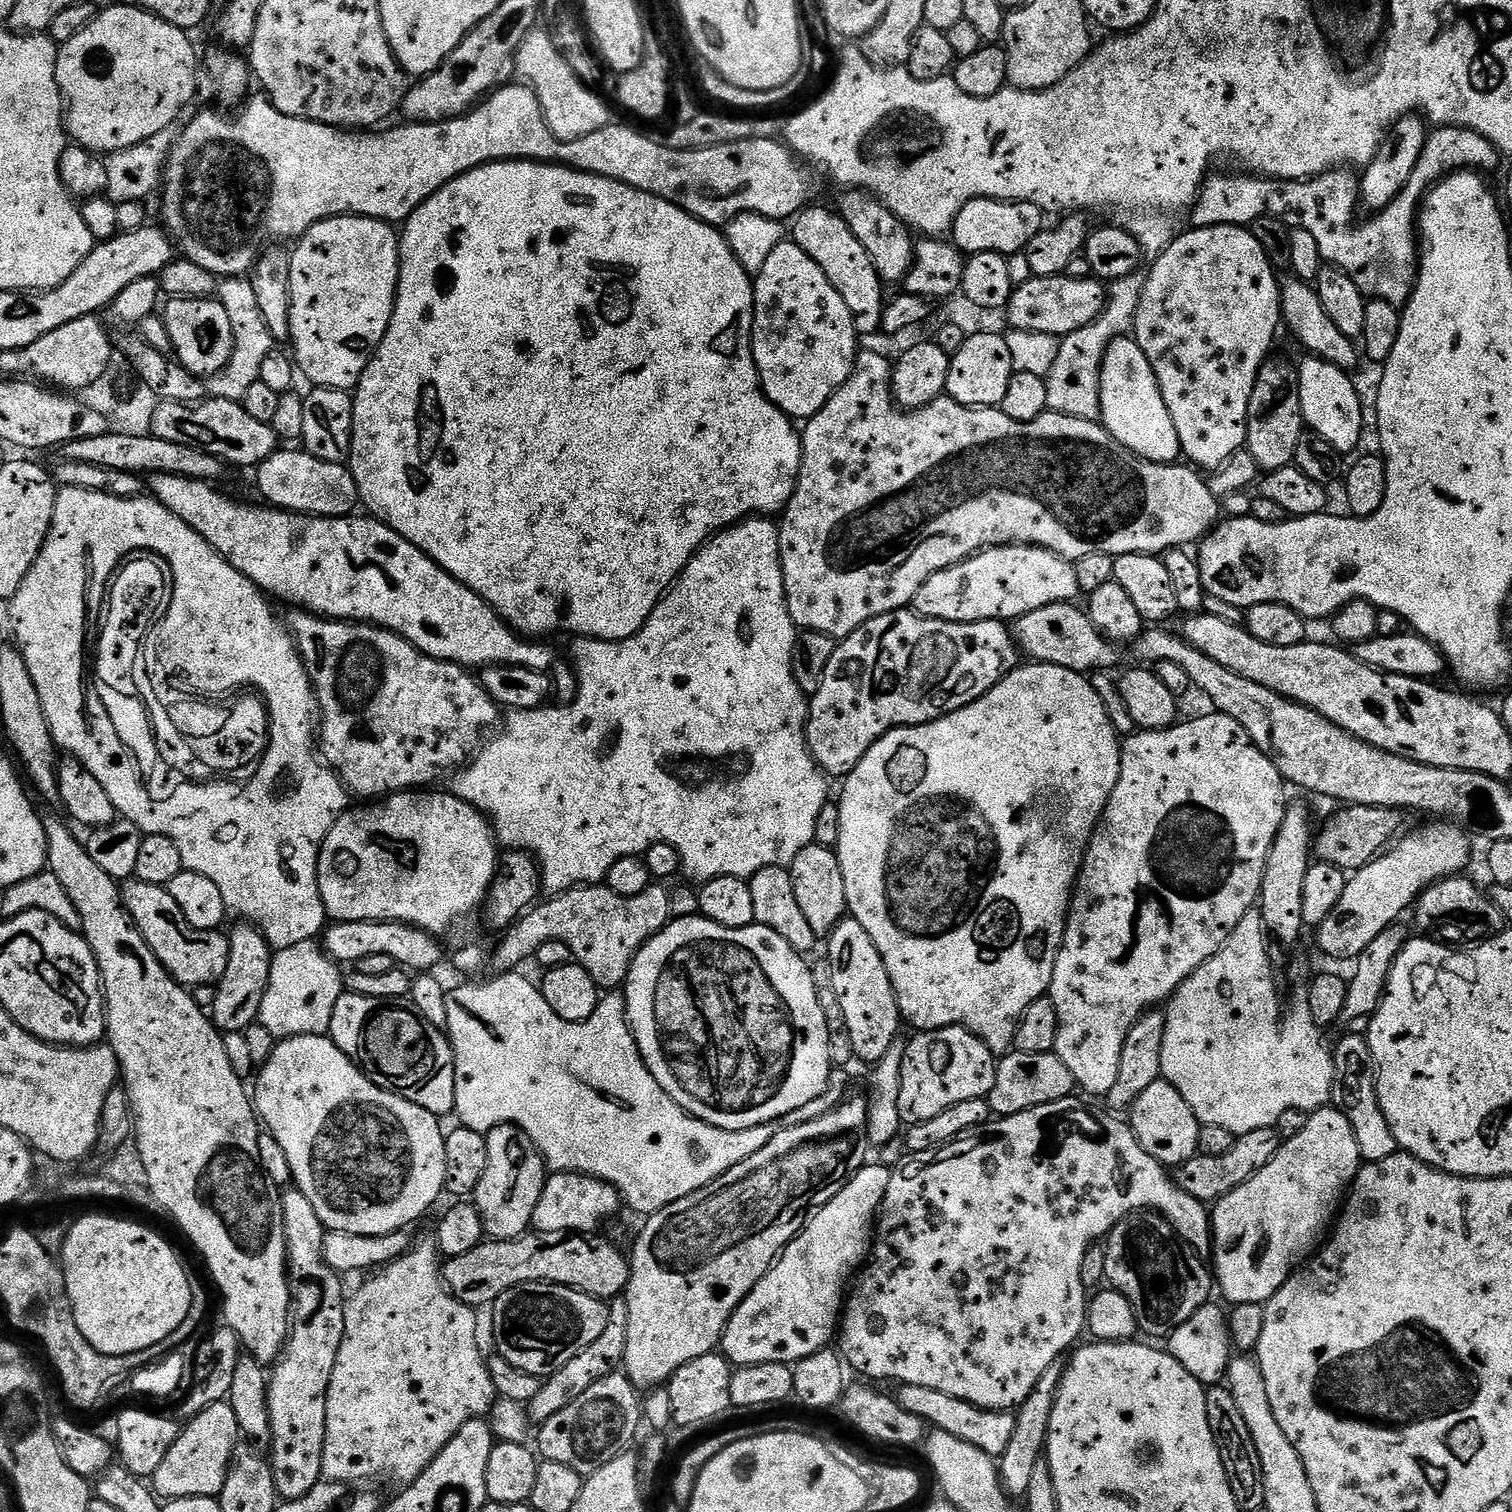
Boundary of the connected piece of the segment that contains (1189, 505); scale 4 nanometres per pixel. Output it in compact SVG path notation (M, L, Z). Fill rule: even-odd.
M864 350L857 351L856 365L848 381L832 395L826 406L822 406L822 410L818 410L818 414L814 414L803 425L800 449L802 458L796 489L783 510L784 521L781 519L778 524L786 606L797 629L833 636L837 642L854 634L854 630L870 622L870 618L908 608L918 590L922 590L922 586L926 586L926 581L934 578L938 570L961 564L968 557L975 556L986 548L1001 548L1007 544L1032 544L1073 562L1086 558L1086 554L1110 554L1117 557L1141 552L1154 556L1174 548L1187 549L1195 545L1217 527L1222 516L1221 501L1211 492L1207 479L1195 467L1185 466L1180 462L1155 464L1153 460L1143 460L1126 446L1120 445L1104 425L1095 420L1083 420L1047 411L1034 418L1034 422L1014 422L1014 418L1006 418L1006 414L1000 411L999 407L968 408L951 398L941 398L921 408L905 410L892 399L890 360L876 352Z

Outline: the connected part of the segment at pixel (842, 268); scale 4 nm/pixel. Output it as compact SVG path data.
M809 206L791 221L791 243L802 246L818 266L822 266L822 274L830 278L830 286L842 294L846 306L850 306L850 314L854 318L854 326L861 337L872 336L881 331L880 323L884 317L886 303L885 285L878 270L874 270L874 262L870 262L870 254L866 254L866 246L854 238L850 226L846 226L839 211L828 208Z

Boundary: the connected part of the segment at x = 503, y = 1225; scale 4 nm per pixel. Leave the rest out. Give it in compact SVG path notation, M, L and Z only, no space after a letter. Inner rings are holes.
M499 1124L486 1135L486 1170L476 1187L474 1203L488 1240L513 1240L532 1228L534 1206L538 1206L538 1198L542 1198L546 1165L531 1138L517 1124Z

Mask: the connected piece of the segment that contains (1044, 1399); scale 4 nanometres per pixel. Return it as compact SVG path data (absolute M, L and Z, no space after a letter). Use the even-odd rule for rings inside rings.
M1063 1359L1050 1362L1050 1367L1042 1374L1042 1378L1038 1378L1034 1390L1030 1390L1026 1402L1022 1402L1015 1409L1016 1421L1014 1422L1014 1434L1010 1438L1010 1446L1006 1446L1004 1453L998 1457L1000 1480L1004 1483L1008 1495L1013 1498L1023 1498L1028 1495L1030 1473L1033 1472L1034 1466L1042 1463L1048 1442L1048 1431L1050 1430L1050 1414L1054 1410L1054 1402L1064 1377L1065 1367L1066 1364Z

